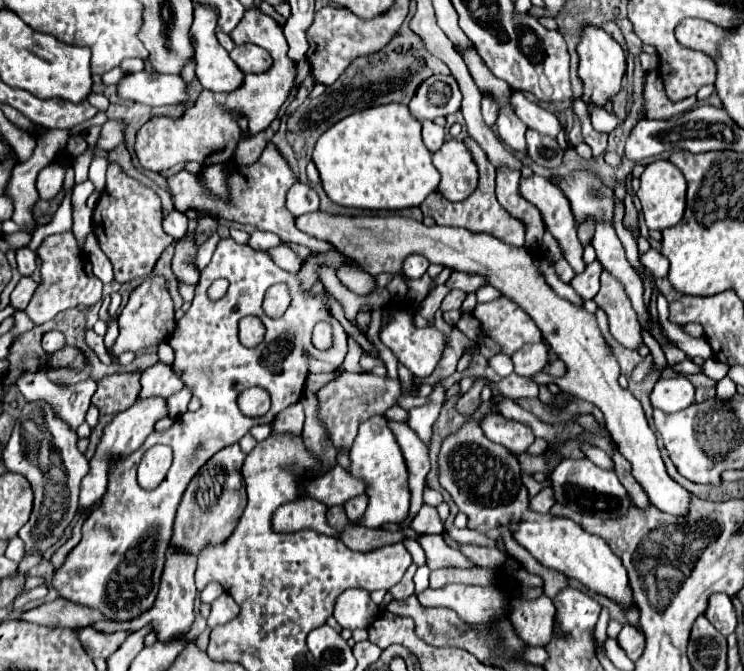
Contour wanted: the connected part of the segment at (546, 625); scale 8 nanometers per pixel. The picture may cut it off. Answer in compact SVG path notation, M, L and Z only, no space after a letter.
M545 594L537 600L519 600L511 598L509 602L509 620L513 622L515 634L533 646L545 646L551 638L555 606Z

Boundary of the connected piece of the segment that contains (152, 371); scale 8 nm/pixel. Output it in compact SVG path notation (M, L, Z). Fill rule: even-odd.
M157 362L141 374L141 398L147 396L163 396L169 398L177 390L183 388L181 376L171 368L171 364Z

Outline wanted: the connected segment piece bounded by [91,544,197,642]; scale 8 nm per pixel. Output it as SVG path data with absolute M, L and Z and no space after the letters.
M169 544L169 550L165 554L165 568L163 568L163 576L161 576L161 588L159 588L159 594L157 594L157 600L153 604L153 608L145 614L141 614L139 618L131 620L131 622L117 622L113 624L111 620L105 620L105 622L93 622L93 630L97 632L117 632L117 630L139 630L143 628L145 624L153 624L153 630L157 632L157 638L167 642L167 640L173 640L181 634L185 634L191 626L191 622L195 620L195 614L193 614L193 600L197 596L197 590L195 590L195 582L193 582L193 574L195 574L195 562L197 558L193 558L193 554L181 554L181 550L173 550L173 546Z

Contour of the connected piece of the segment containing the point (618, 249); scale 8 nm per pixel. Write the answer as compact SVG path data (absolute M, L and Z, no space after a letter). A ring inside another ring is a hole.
M599 222L595 225L593 248L595 248L597 260L603 264L603 268L623 284L625 294L631 300L633 310L639 314L641 328L651 332L651 328L649 328L649 310L643 302L643 282L639 280L639 276L631 268L629 260L625 258L623 244L617 238L613 226L609 226L609 222Z

